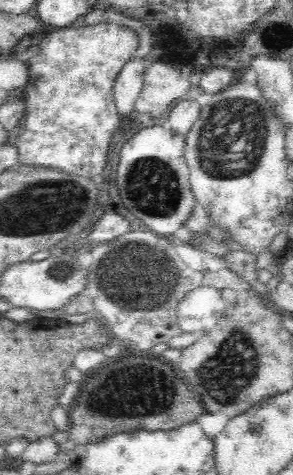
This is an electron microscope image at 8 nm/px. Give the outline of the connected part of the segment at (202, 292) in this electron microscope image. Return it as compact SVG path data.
M202 286L191 290L177 308L178 326L182 333L199 335L215 328L227 307L222 291Z

